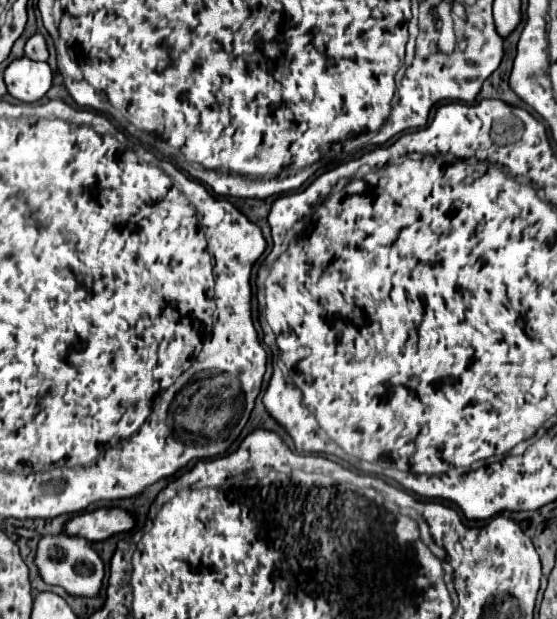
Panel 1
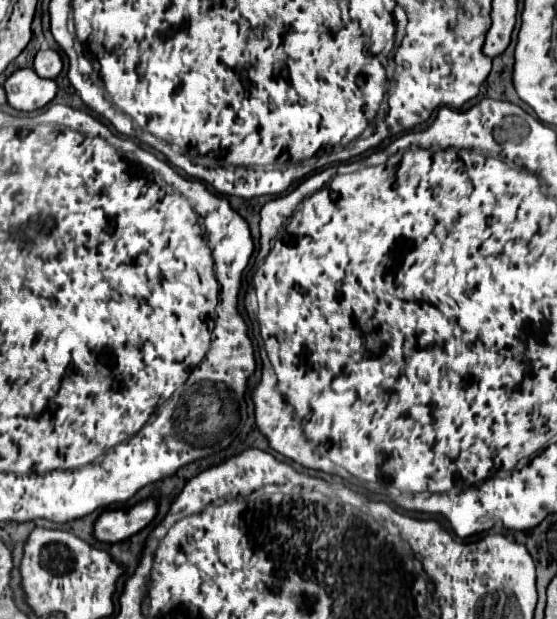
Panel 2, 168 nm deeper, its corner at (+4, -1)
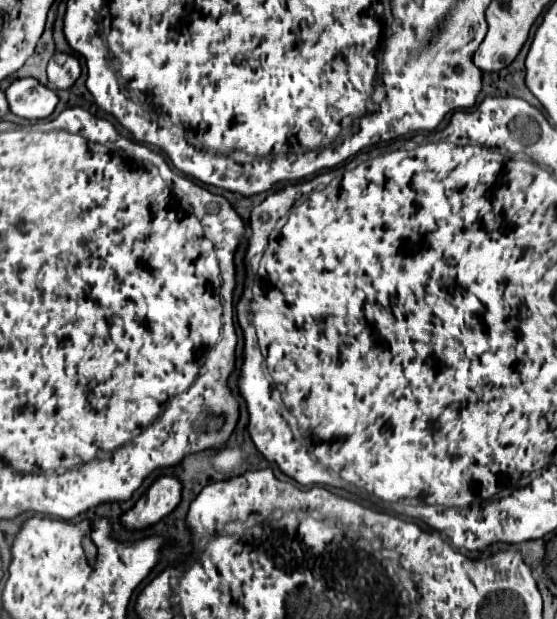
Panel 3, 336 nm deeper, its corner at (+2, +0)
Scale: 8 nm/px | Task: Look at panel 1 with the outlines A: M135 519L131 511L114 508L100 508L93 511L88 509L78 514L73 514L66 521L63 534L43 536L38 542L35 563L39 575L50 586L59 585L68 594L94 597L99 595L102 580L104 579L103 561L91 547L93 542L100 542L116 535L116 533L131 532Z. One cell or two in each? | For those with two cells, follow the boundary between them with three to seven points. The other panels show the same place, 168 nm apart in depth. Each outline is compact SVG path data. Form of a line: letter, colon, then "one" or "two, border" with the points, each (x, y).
A: two, border (63, 534), (81, 536), (91, 543)

